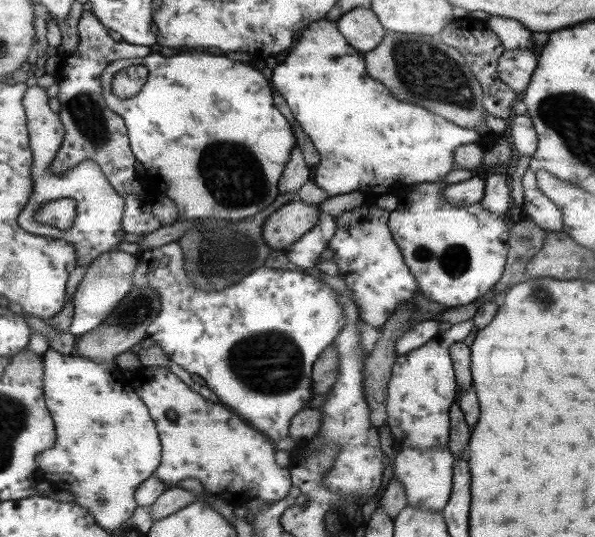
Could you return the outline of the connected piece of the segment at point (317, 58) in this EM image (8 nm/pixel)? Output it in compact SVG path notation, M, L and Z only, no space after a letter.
M326 17L319 19L313 23L309 23L306 29L302 32L303 41L299 41L299 49L295 49L295 53L289 53L287 59L277 65L273 69L273 79L275 81L275 91L279 91L285 101L289 103L295 119L301 123L303 131L309 135L307 139L313 142L313 145L319 151L319 163L315 165L314 182L328 193L329 196L344 195L345 193L353 193L353 191L359 191L363 194L368 194L369 197L380 197L392 193L392 188L395 190L404 190L410 186L414 186L419 183L437 183L444 181L445 175L452 169L456 168L455 164L455 152L458 151L462 145L470 143L479 143L482 135L473 129L465 129L463 126L457 126L452 121L447 121L447 118L441 117L439 114L431 113L430 110L423 108L419 105L412 105L410 102L404 103L394 98L394 95L390 93L385 85L381 82L371 78L366 71L366 57L361 51L358 51L347 41L346 37L343 37L342 32L338 29L338 25L335 21L329 21Z

